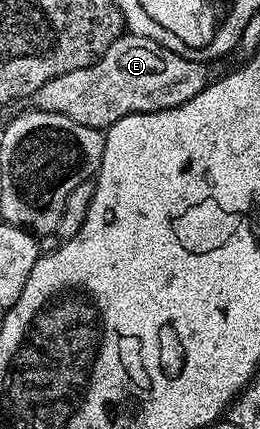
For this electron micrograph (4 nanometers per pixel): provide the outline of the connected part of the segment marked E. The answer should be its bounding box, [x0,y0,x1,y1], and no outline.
[30,34,214,130]

